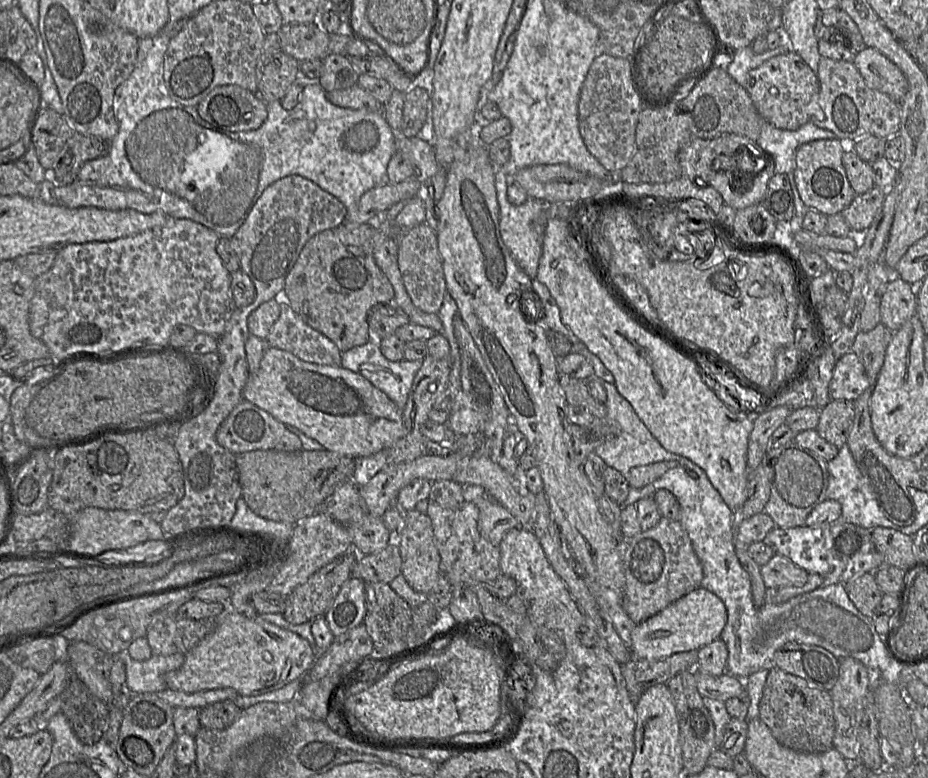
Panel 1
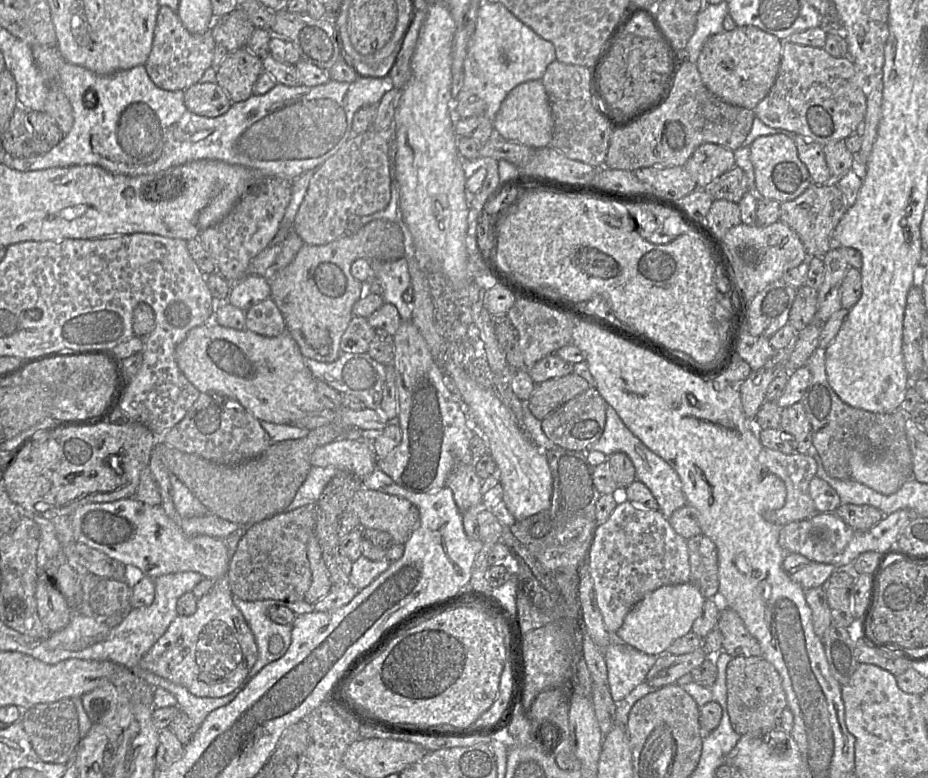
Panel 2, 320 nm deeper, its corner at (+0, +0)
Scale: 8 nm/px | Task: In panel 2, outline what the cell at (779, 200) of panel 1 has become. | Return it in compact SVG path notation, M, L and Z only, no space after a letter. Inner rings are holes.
M738 166L723 173L705 186L713 199L725 199L738 203L749 191L746 173Z

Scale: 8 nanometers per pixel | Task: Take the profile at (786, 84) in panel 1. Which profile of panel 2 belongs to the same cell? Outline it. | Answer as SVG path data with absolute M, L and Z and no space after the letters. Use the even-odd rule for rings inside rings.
M736 26L733 30L723 31L721 33L711 36L704 44L700 55L697 59L696 65L700 73L701 79L706 87L717 97L724 100L727 103L731 103L737 106L741 106L747 109L753 110L755 106L769 93L778 75L781 54L782 54L783 41L768 32L755 26Z

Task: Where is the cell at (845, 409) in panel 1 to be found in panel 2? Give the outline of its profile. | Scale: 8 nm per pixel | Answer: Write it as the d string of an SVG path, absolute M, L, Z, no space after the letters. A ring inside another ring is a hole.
M800 402L781 409L780 428L794 438L798 453L808 454L813 447L812 428Z

